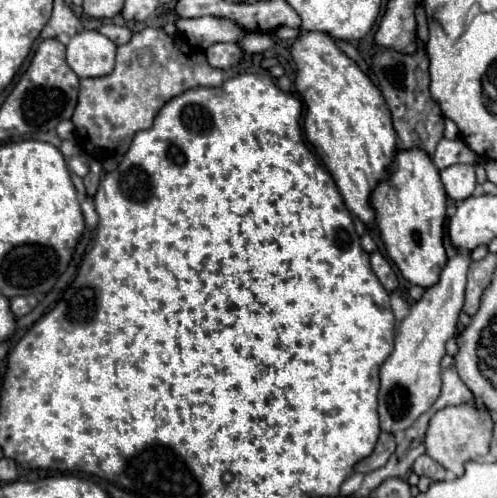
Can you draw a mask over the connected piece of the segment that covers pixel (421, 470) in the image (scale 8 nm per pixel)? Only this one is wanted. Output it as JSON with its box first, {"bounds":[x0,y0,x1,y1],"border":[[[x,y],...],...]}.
{"bounds":[413,454,445,480],"border":[[[423,454],[415,460],[413,472],[417,476],[427,476],[431,480],[445,480],[445,468],[441,464],[437,464],[433,458],[429,458],[427,454]]]}

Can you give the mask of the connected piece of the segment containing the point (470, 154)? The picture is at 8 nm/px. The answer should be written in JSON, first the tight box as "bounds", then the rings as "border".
{"bounds":[433,138,479,170],"border":[[[443,138],[439,144],[437,144],[437,150],[433,154],[433,162],[439,170],[447,168],[447,166],[453,166],[453,164],[479,164],[479,156],[463,142],[463,140],[447,140]]]}

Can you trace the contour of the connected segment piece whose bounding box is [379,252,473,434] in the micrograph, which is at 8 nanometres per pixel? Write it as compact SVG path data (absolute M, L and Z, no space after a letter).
M459 252L451 258L441 272L441 280L425 290L423 298L409 308L409 316L399 324L395 350L381 366L379 418L383 432L395 434L409 428L437 400L441 390L441 358L445 356L445 342L457 334L457 320L465 300L467 268L471 262L469 252Z

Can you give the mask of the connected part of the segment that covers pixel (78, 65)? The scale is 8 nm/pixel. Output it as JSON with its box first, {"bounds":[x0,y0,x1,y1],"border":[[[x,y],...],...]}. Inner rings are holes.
{"bounds":[67,30,117,78],"border":[[[83,30],[67,44],[67,64],[79,78],[107,76],[113,70],[117,44],[97,30]]]}

